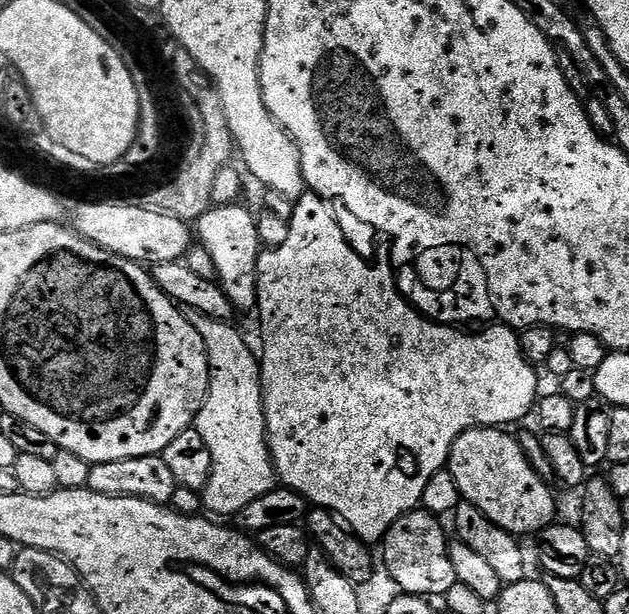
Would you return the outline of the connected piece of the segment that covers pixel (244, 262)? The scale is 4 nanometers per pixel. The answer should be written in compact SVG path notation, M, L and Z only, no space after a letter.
M242 203L213 206L197 222L197 240L213 258L217 283L240 312L247 312L259 303L257 298L257 262L261 245L257 234L257 216Z

